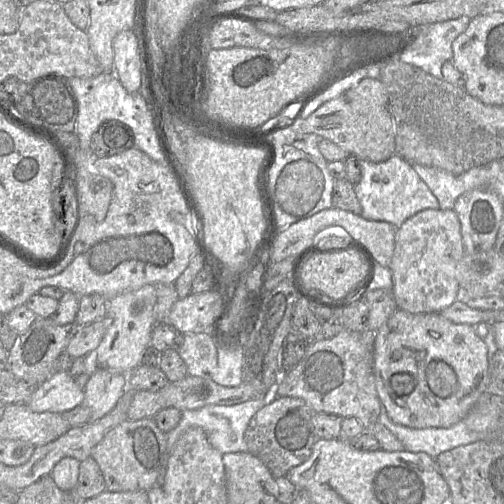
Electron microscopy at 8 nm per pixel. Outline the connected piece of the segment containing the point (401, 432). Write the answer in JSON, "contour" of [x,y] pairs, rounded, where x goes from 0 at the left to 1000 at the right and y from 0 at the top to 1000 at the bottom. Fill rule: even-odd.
{"contour":[[[756,806],[752,835],[762,843],[812,897],[841,897],[857,909],[909,885],[960,871],[954,859],[929,851],[921,835],[893,849],[819,851],[784,841]]]}

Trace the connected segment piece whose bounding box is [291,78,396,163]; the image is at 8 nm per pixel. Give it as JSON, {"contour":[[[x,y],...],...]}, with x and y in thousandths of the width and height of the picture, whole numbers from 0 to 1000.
{"contour":[[[720,157],[706,173],[647,202],[609,234],[589,234],[577,252],[587,262],[627,266],[639,276],[649,276],[673,290],[690,310],[702,310],[714,317],[762,321],[786,304],[782,244],[772,220],[770,188],[754,157]]]}

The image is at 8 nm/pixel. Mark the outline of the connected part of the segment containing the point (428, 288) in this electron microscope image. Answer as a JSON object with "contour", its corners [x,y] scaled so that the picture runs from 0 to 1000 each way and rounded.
{"contour":[[[843,415],[810,433],[786,458],[772,526],[790,613],[819,623],[873,621],[907,597],[913,565],[905,534],[921,506],[915,446],[899,417]]]}

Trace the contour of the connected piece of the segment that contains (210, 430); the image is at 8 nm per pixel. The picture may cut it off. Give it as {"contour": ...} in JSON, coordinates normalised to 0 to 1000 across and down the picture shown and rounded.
{"contour":[[[524,784],[460,806],[409,804],[395,812],[359,815],[359,831],[353,843],[329,859],[335,903],[353,869],[377,847],[395,847],[405,853],[419,885],[438,901],[492,897],[492,887],[484,873],[484,859],[496,831],[534,800],[534,792],[536,784]]]}

